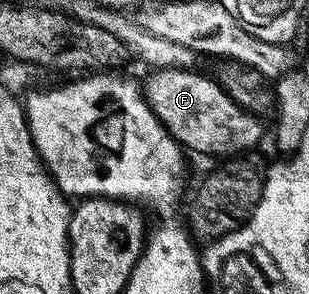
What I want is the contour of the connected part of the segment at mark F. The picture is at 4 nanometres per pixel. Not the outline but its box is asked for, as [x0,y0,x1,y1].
[145,69,263,159]

